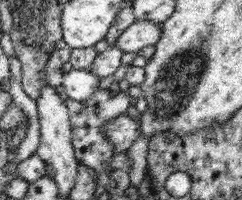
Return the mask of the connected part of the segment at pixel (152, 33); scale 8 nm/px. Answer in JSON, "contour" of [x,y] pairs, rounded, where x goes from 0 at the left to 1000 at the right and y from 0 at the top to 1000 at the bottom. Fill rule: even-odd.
{"contour":[[[612,95],[558,105],[492,175],[471,235],[508,265],[574,265],[603,230],[649,225],[665,195],[665,155],[669,115],[632,115]]]}

